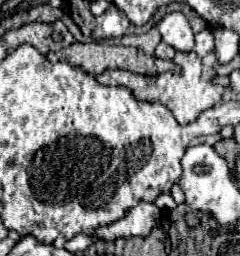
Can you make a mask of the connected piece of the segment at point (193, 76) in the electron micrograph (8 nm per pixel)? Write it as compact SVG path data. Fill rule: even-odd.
M208 29L196 33L196 45L190 53L176 51L170 45L166 45L164 41L160 41L160 45L156 47L156 53L158 53L158 57L170 59L176 65L180 65L182 71L178 74L169 71L163 75L152 75L151 77L138 75L138 73L132 73L126 69L106 69L104 73L100 73L98 81L104 85L124 85L124 87L132 89L132 93L136 93L136 97L140 97L140 101L160 101L160 103L168 105L168 109L172 109L176 121L180 121L182 125L188 121L194 121L204 109L210 109L214 103L220 101L222 87L212 83L220 63L214 53L214 37L210 35Z

